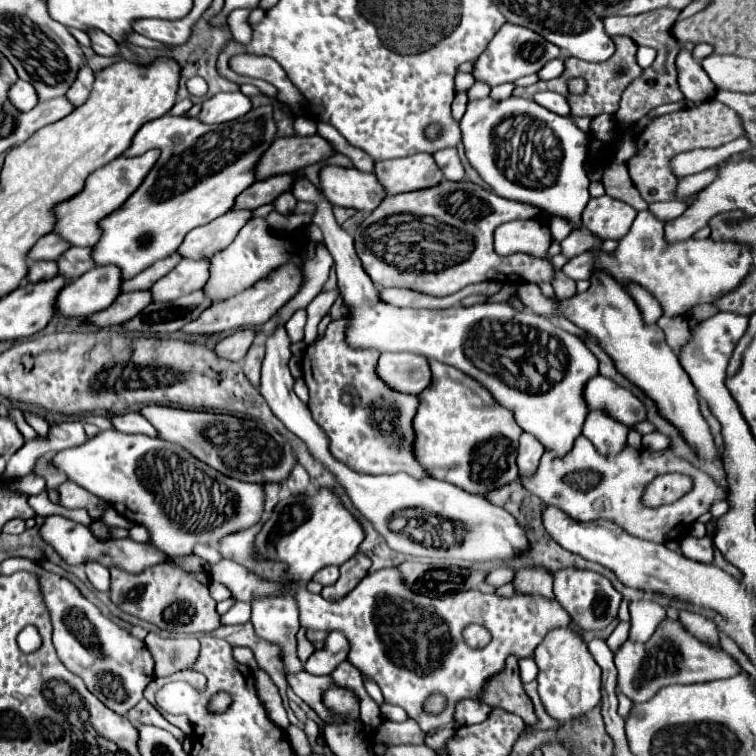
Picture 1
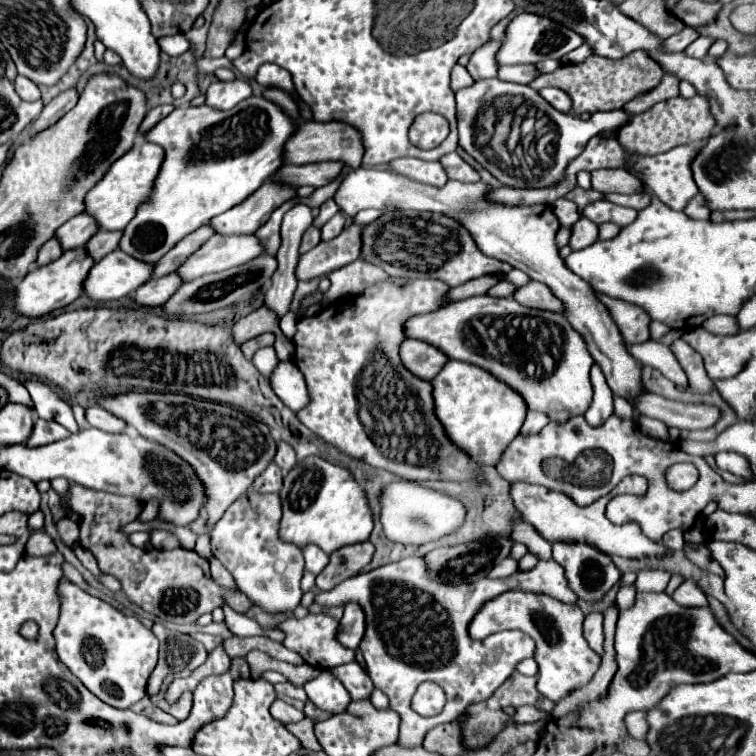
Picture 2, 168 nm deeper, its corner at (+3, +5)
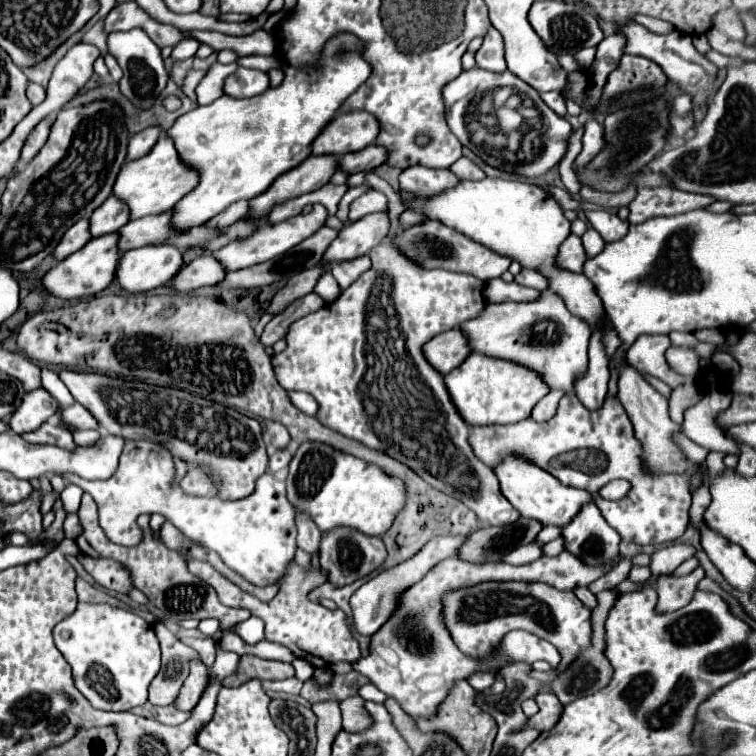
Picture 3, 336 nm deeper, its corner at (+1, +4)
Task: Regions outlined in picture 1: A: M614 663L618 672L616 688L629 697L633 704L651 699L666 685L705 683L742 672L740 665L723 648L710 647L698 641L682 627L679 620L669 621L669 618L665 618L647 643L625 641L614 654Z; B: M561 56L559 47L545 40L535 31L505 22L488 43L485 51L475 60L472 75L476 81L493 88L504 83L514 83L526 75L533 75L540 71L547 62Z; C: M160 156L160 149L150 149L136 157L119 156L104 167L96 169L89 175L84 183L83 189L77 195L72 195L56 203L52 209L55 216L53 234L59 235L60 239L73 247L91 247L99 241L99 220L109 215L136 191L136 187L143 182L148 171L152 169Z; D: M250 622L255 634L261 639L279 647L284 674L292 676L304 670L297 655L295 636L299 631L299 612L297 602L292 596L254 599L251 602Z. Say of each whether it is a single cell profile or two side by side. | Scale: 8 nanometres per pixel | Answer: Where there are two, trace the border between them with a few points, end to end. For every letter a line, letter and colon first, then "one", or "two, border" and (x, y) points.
A: one
B: one
C: one
D: one

